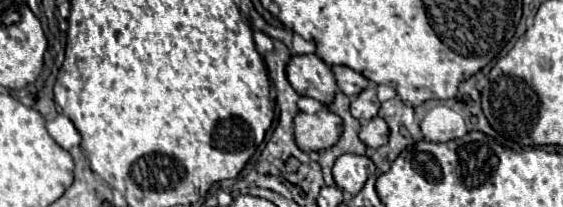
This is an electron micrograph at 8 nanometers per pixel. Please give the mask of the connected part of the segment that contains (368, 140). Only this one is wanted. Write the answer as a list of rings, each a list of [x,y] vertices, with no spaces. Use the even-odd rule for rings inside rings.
[[[375,116],[369,122],[363,122],[363,126],[359,130],[359,138],[369,148],[381,148],[389,140],[389,126],[383,118]]]

